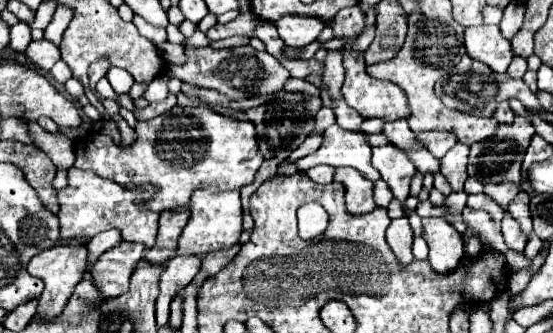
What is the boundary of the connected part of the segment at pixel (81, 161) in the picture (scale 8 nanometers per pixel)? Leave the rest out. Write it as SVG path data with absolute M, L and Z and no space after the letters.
M176 105L166 115L160 115L158 119L138 121L134 125L134 131L136 131L134 143L124 149L116 147L110 137L100 135L100 133L94 133L82 139L76 145L74 167L94 169L104 179L112 179L124 187L134 187L142 183L158 185L158 193L146 203L146 207L152 211L162 211L166 207L184 207L188 205L192 191L196 189L208 189L216 193L216 191L230 191L230 189L240 189L244 185L250 185L254 181L256 171L262 165L262 153L258 149L254 125L250 121L238 121L238 119L220 115L206 105L198 105L198 107Z

